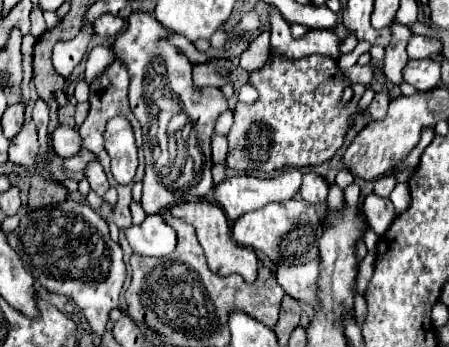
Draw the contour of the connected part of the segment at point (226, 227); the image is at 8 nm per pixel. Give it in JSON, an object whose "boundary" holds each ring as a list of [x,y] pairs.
{"boundary":[[[188,201],[188,203],[178,203],[170,207],[170,213],[186,223],[190,223],[196,229],[198,241],[206,253],[206,261],[208,267],[212,271],[216,271],[218,275],[230,275],[230,273],[238,273],[242,275],[248,283],[254,283],[258,277],[258,257],[252,249],[248,247],[240,247],[230,233],[230,223],[222,211],[220,205],[216,203],[208,203],[208,201]]]}

